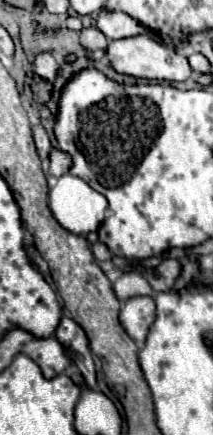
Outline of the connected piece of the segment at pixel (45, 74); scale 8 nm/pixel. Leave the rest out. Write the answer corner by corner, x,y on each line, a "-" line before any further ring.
44,51
34,55
32,67
34,67
34,75
40,77
40,79
46,79
46,81
52,81
56,77
56,71
58,71
56,59
50,53
44,53

